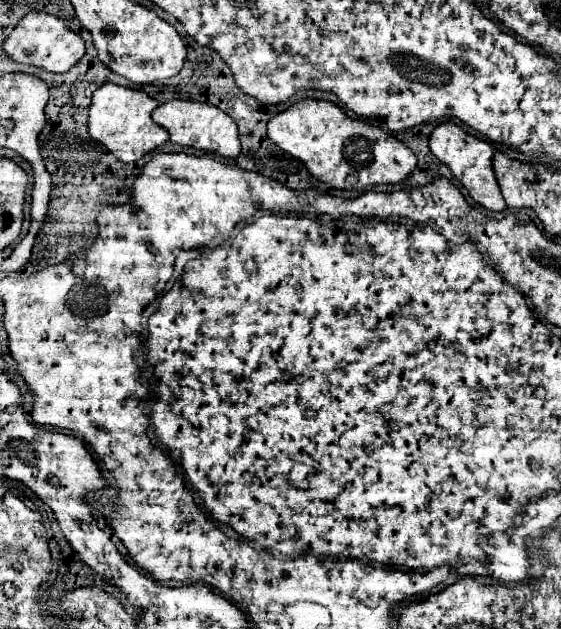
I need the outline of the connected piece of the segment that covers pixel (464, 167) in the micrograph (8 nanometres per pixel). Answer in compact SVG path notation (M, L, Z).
M440 123L434 127L432 135L430 135L430 151L444 163L450 167L450 171L454 173L454 177L468 189L470 197L480 203L482 207L486 207L488 211L504 211L506 201L502 197L500 185L496 181L494 175L494 167L492 167L492 155L494 155L494 145L490 141L478 139L466 131L462 131L456 123Z

